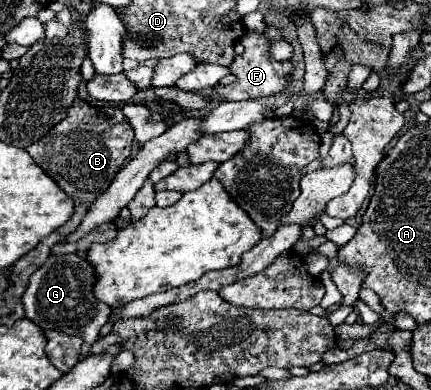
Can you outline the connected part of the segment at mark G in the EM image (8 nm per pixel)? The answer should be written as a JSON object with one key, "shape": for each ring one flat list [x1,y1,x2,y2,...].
{"shape":[[72,253,72,255,50,255,48,261,38,271,34,271,30,277,30,285,28,285,24,299,22,299,24,313,30,321,34,321,42,329,56,329,56,331,66,333,66,335,80,335,84,341,82,357,88,357,92,343,100,339,100,329,108,321,108,315,110,315,110,307,94,297,94,285,96,285,94,267,84,257,80,257,76,253]]}

